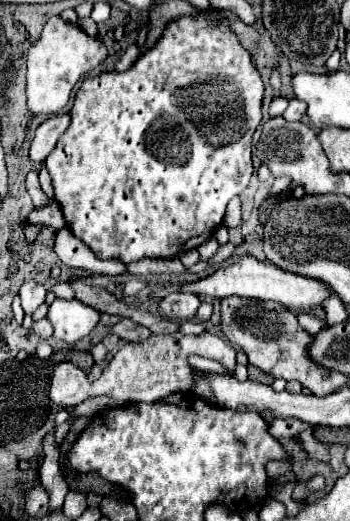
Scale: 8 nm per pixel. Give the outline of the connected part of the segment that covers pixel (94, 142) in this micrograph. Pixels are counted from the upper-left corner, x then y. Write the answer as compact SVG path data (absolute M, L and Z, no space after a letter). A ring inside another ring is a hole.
M179 19L177 23L165 29L165 35L157 41L153 49L141 55L127 71L111 71L95 77L87 77L75 95L71 109L71 125L57 141L57 147L45 159L47 171L51 175L55 201L61 205L67 227L71 233L81 239L99 259L121 259L125 263L139 261L143 257L179 257L185 251L197 249L201 243L213 237L215 229L223 221L225 207L231 197L241 195L251 179L251 137L261 121L261 99L263 99L263 81L251 63L249 51L237 41L225 23L207 21L207 19ZM189 239L195 239L195 245L185 245Z

